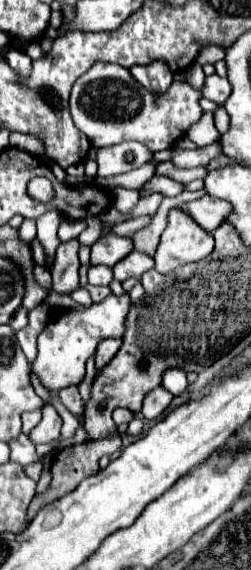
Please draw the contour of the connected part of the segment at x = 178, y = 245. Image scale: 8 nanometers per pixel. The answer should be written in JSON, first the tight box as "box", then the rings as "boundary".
{"box":[154,210,214,274],"boundary":[[[172,210],[168,226],[162,232],[154,262],[156,270],[166,274],[190,262],[200,262],[214,250],[214,238],[200,228],[188,214]]]}

